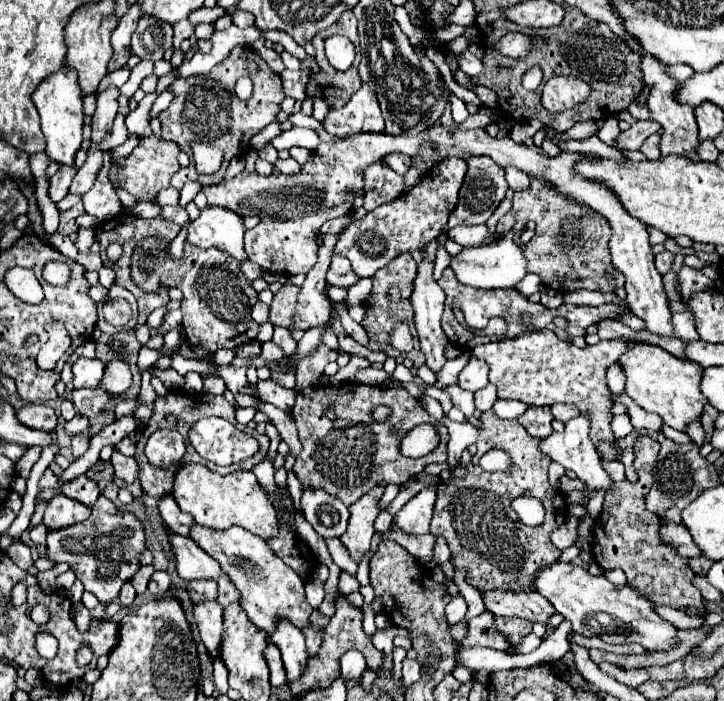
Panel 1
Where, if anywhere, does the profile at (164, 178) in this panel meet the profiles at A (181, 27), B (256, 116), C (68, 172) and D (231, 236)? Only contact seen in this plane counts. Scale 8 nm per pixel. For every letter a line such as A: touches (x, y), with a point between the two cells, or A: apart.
A: apart
B: touches (172, 141)
C: apart
D: apart

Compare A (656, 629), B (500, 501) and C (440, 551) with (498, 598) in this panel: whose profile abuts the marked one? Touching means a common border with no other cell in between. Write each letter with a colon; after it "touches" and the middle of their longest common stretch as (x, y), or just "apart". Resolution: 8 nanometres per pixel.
A: touches (547, 600)
B: touches (507, 591)
C: apart

